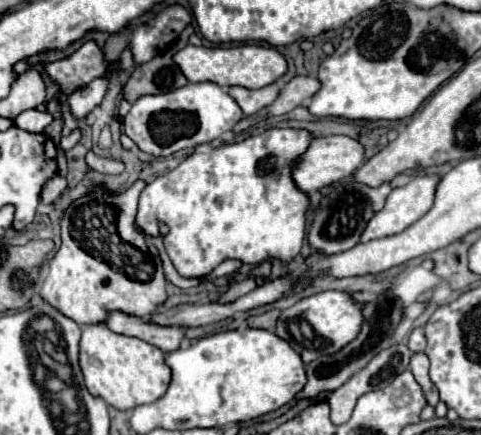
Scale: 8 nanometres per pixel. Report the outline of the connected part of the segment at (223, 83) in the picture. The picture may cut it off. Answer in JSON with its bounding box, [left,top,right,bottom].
[172,43,286,89]

